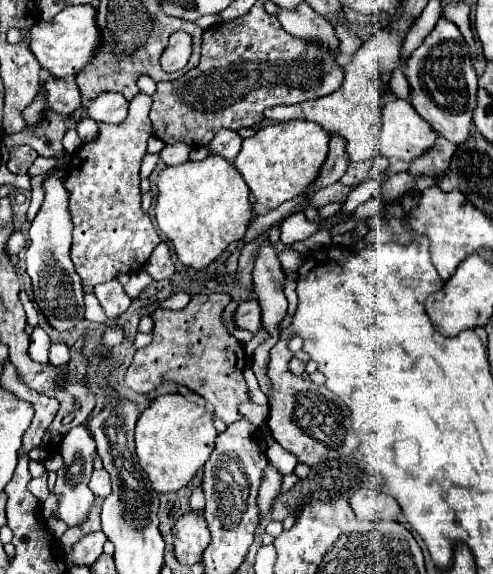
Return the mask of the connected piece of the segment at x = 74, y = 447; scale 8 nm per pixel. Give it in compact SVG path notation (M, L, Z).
M87 428L69 430L63 436L59 452L63 456L63 466L57 470L57 484L55 484L55 494L59 500L59 518L67 526L77 526L79 522L83 522L83 518L87 516L87 510L93 506L93 500L95 500L95 494L91 494L87 486L93 472L93 462L95 462L95 440L87 432Z

